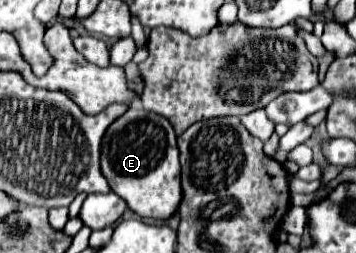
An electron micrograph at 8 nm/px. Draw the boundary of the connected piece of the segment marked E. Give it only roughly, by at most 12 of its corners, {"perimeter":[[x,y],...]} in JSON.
{"perimeter":[[131,105],[101,141],[101,173],[131,211],[169,219],[177,137]]}

